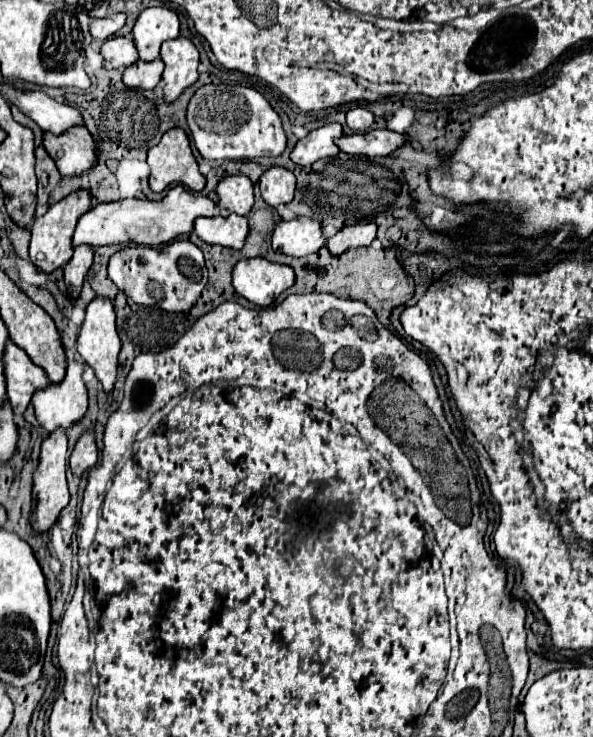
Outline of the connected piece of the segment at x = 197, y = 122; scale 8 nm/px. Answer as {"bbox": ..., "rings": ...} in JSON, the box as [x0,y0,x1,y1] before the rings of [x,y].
{"bbox":[188,85,286,159],"rings":[[[204,85],[188,105],[188,125],[204,159],[256,159],[278,157],[286,149],[286,131],[280,115],[252,87],[244,85]]]}

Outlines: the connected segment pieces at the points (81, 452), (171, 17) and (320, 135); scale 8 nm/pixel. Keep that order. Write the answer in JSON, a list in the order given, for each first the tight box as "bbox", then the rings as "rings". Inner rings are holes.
[{"bbox":[70,433,98,477],"rings":[[[84,433],[74,445],[74,451],[70,455],[70,469],[76,477],[82,477],[90,467],[96,465],[96,461],[98,461],[98,449],[94,443],[94,435]]]},{"bbox":[132,7,180,61],"rings":[[[148,7],[140,13],[132,33],[140,59],[154,61],[160,55],[160,45],[180,35],[180,19],[168,7]]]},{"bbox":[290,123,342,165],"rings":[[[330,123],[310,131],[304,139],[300,139],[290,155],[296,165],[312,165],[322,157],[334,157],[340,153],[336,141],[342,137],[342,125]]]}]

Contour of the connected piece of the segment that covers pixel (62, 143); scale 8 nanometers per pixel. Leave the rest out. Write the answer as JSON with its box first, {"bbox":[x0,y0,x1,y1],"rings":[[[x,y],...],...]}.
{"bbox":[44,127,98,177],"rings":[[[74,127],[66,135],[44,133],[44,147],[62,175],[76,177],[98,165],[96,141],[86,127]]]}

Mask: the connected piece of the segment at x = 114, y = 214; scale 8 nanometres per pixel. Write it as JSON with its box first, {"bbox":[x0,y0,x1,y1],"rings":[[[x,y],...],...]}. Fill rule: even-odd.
{"bbox":[74,185,218,245],"rings":[[[182,185],[172,187],[162,201],[150,199],[120,199],[112,203],[98,203],[92,207],[76,225],[74,245],[110,245],[110,243],[140,243],[140,245],[162,245],[178,235],[186,235],[194,227],[196,217],[214,217],[218,213],[216,203],[204,195],[194,195]]]}

